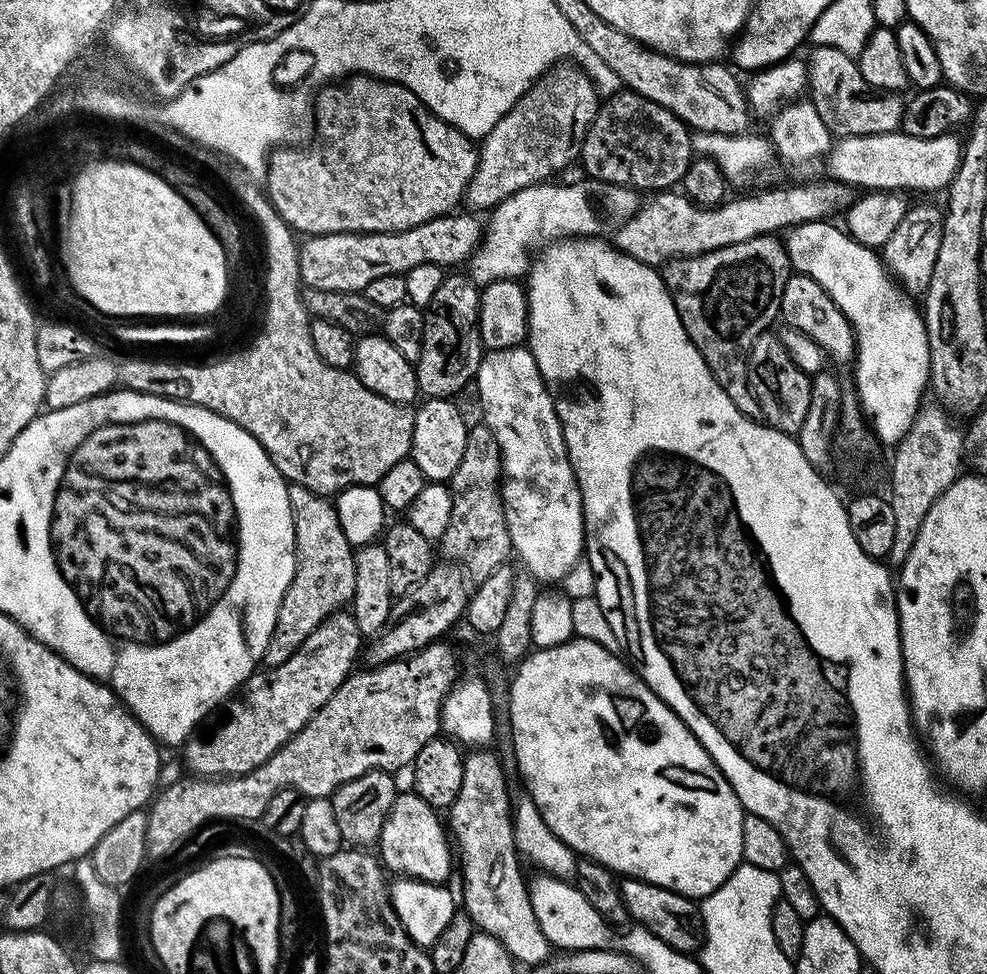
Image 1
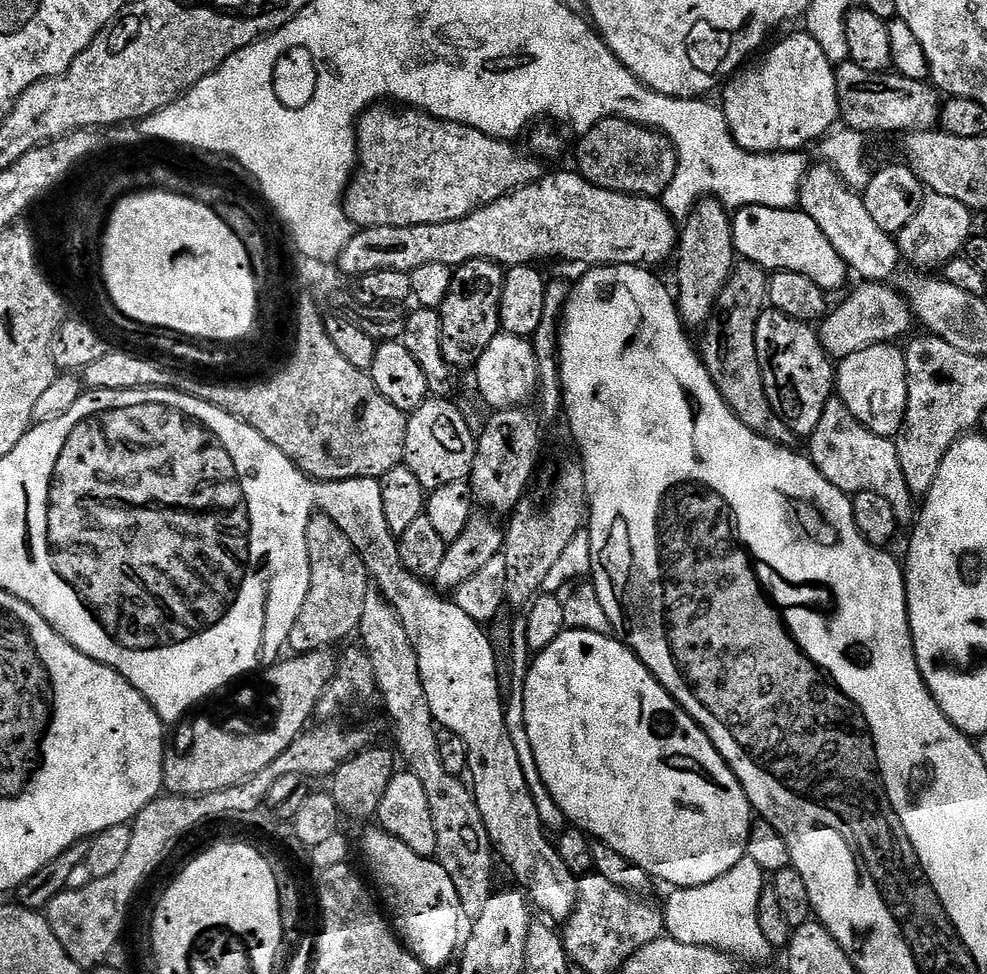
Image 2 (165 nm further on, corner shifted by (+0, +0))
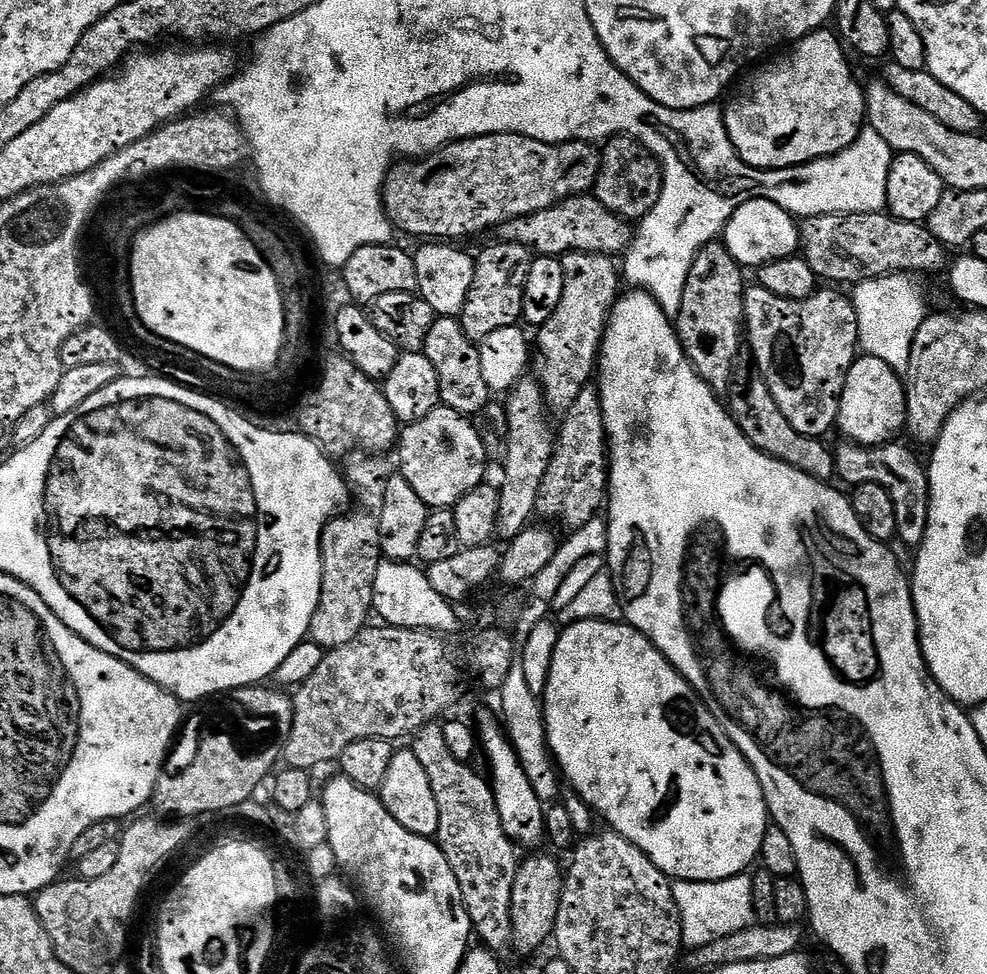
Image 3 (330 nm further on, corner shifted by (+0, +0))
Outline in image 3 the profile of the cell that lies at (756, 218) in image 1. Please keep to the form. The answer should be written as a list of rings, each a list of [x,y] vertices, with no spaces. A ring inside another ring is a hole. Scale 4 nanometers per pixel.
[[[592,194],[571,196],[552,208],[536,212],[532,216],[522,216],[515,221],[514,228],[515,239],[533,253],[557,258],[565,252],[620,254],[631,244],[634,235],[633,225],[629,221],[622,220],[610,210],[606,210],[606,206],[597,202]]]

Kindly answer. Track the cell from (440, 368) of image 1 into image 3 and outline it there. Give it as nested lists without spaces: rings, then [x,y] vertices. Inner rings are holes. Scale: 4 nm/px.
[[[511,243],[492,244],[481,256],[475,257],[474,282],[466,298],[466,306],[462,306],[458,317],[462,330],[474,341],[486,339],[494,334],[494,330],[515,328],[521,323],[524,314],[524,287],[534,256],[526,245]]]

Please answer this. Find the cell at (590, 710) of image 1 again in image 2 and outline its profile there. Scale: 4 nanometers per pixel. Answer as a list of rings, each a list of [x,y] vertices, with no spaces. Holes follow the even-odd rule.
[[[565,630],[531,661],[528,676],[525,678],[525,710],[526,734],[530,734],[530,746],[534,750],[534,762],[538,762],[538,774],[542,774],[546,790],[550,790],[554,802],[558,802],[569,825],[582,829],[589,837],[606,842],[606,846],[618,850],[622,858],[646,870],[653,881],[665,880],[672,884],[668,886],[673,889],[693,888],[706,882],[714,882],[714,878],[722,878],[722,874],[726,874],[734,866],[738,866],[740,860],[745,859],[754,813],[738,778],[730,770],[722,754],[718,754],[698,722],[694,722],[689,712],[681,708],[678,701],[657,682],[654,674],[650,674],[650,670],[623,640],[593,632]]]

